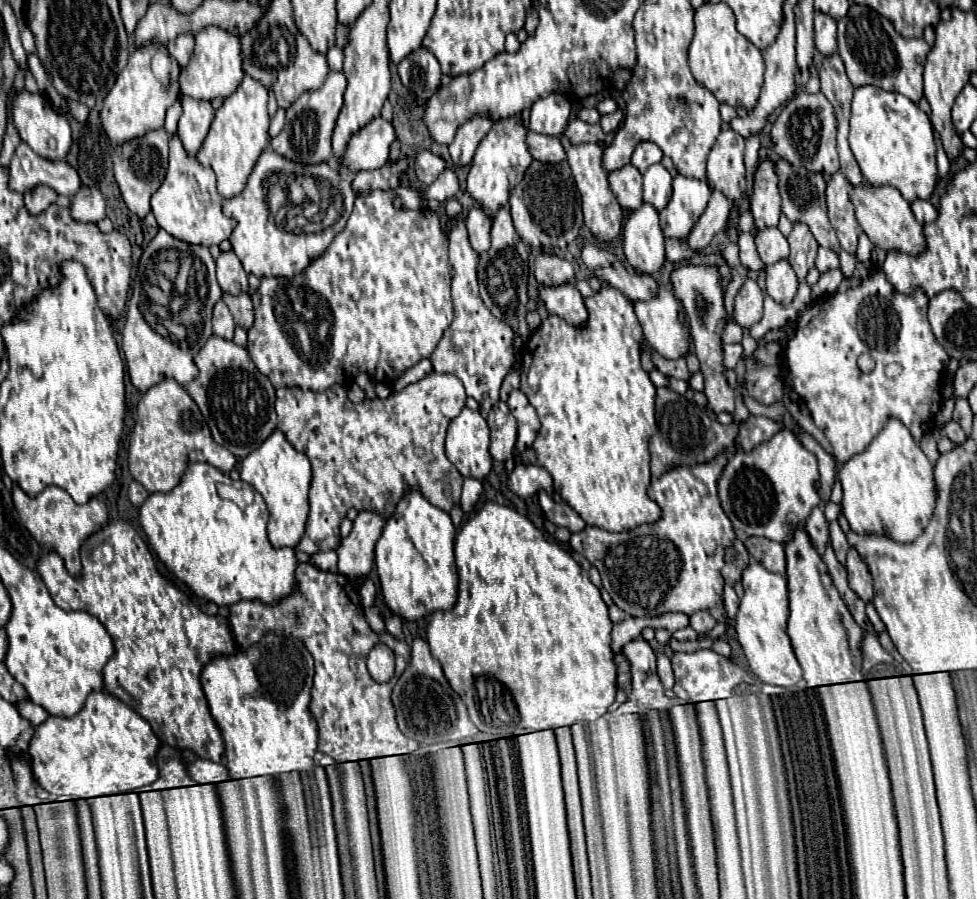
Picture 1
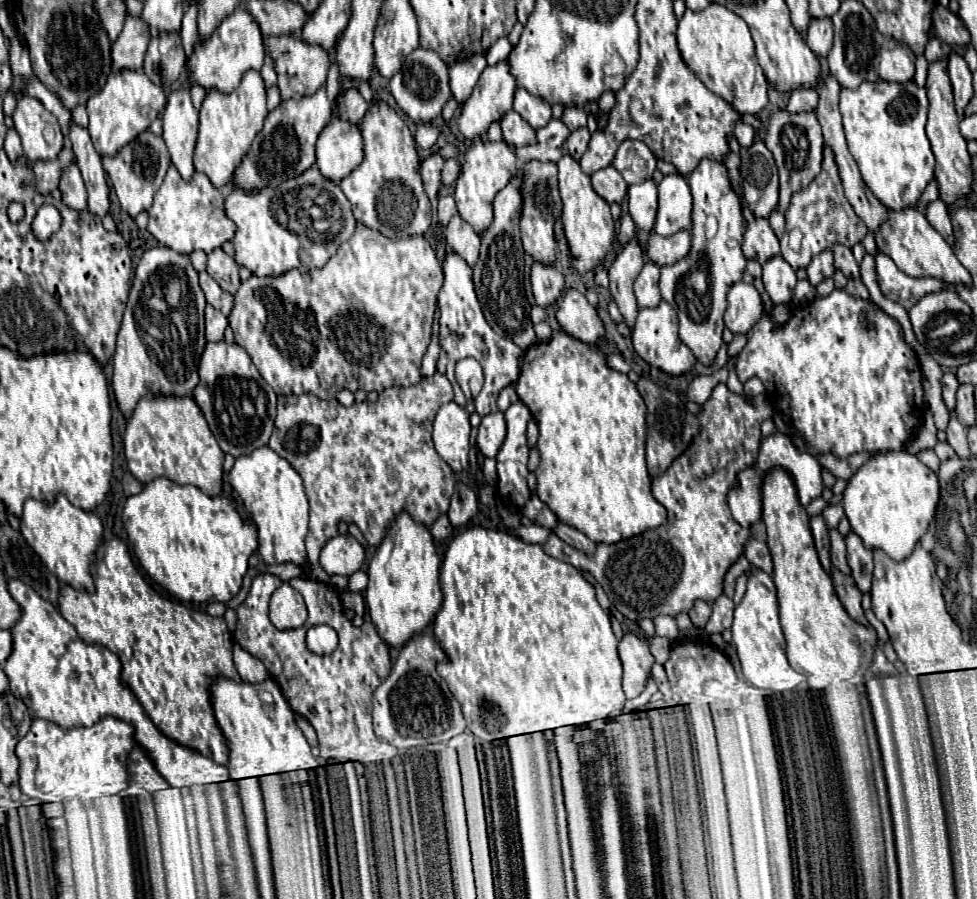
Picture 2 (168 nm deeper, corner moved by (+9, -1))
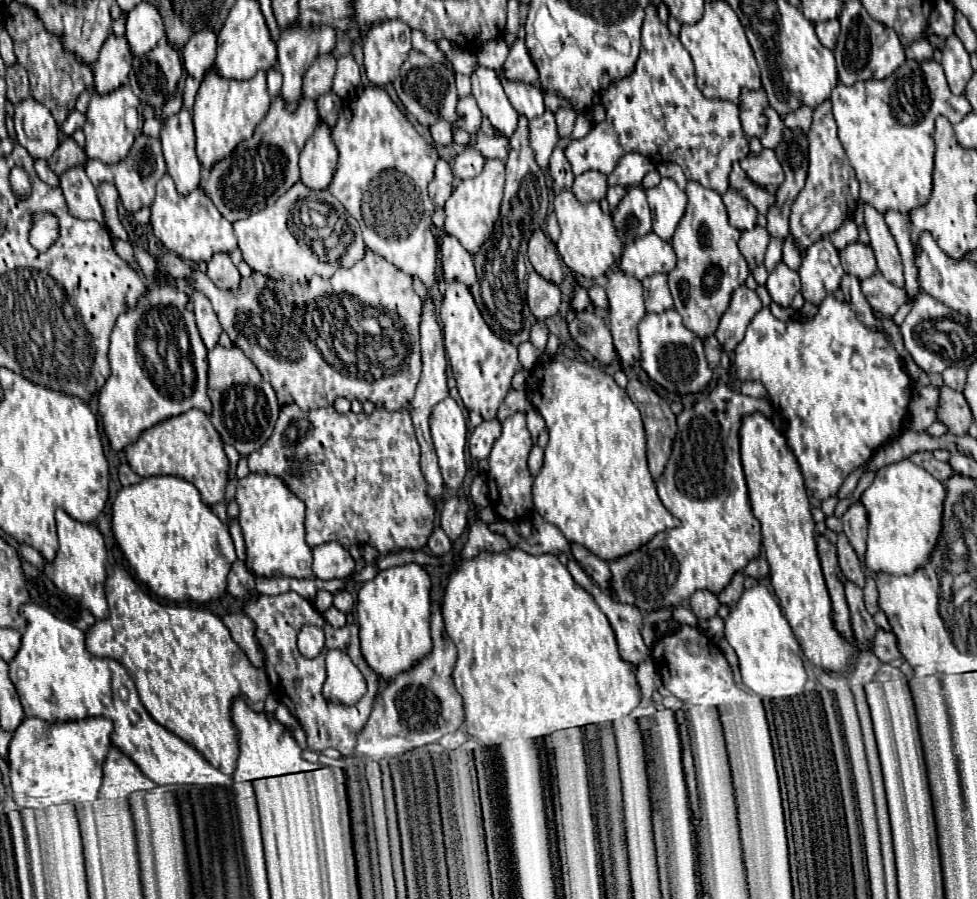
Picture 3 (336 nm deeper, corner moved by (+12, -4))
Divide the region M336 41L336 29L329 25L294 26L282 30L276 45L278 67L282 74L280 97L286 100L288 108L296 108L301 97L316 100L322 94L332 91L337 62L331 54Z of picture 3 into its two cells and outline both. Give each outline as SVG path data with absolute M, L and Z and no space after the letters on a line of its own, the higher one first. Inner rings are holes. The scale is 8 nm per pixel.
M329 25L294 26L282 30L276 45L278 53L278 67L282 74L282 88L280 97L286 100L288 108L296 108L296 102L302 97L302 78L309 66L313 65L317 55L332 53L336 41L336 29Z
M331 53L317 55L302 78L302 97L317 101L319 96L332 91L336 66L336 59Z

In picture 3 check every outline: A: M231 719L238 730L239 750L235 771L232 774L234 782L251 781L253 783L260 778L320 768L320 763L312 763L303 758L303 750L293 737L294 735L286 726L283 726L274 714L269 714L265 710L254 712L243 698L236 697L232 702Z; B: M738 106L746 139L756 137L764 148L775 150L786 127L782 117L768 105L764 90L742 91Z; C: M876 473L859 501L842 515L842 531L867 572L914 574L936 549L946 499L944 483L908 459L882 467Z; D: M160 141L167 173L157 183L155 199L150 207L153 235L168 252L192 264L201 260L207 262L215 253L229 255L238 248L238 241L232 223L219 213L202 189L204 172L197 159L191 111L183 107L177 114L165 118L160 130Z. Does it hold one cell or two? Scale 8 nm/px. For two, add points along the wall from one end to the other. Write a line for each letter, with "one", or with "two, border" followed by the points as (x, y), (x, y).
A: one
B: two, border (769, 105), (762, 111), (767, 122), (764, 128), (765, 131), (759, 139)
C: two, border (859, 501), (866, 513), (867, 520), (865, 553), (863, 556), (866, 569)
D: two, border (167, 172), (180, 193), (185, 194), (201, 185)

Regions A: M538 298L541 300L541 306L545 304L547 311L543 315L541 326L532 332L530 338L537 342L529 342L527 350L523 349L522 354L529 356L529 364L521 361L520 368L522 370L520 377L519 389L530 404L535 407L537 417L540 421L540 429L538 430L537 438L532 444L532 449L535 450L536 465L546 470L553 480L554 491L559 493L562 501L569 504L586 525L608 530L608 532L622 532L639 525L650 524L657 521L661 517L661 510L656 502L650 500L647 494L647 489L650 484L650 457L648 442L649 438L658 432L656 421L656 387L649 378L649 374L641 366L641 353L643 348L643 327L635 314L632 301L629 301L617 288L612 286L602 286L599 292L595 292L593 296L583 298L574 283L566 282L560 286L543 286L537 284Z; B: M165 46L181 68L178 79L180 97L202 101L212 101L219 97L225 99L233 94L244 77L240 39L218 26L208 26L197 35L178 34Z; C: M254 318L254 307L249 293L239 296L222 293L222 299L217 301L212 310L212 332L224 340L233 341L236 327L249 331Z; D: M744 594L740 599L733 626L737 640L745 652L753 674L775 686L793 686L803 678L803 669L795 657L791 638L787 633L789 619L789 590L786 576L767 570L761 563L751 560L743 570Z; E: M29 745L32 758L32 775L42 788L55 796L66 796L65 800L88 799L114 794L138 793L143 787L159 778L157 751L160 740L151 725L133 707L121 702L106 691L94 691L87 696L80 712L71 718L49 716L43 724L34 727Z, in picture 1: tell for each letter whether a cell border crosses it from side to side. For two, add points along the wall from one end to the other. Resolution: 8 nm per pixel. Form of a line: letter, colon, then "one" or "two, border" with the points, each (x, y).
A: two, border (584, 299), (586, 316), (585, 320), (578, 325), (569, 323), (559, 315), (546, 314)
B: two, border (194, 35), (191, 57), (187, 64), (181, 68)
C: two, border (222, 299), (228, 307), (236, 326)
D: one
E: one

